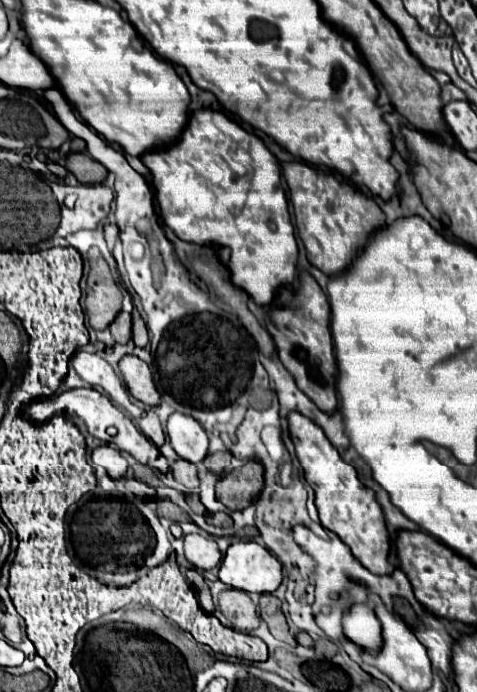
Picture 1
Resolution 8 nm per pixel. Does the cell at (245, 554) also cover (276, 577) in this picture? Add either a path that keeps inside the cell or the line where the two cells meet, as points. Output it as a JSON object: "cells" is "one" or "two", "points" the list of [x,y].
{"cells":"one","points":[[243,567]]}

